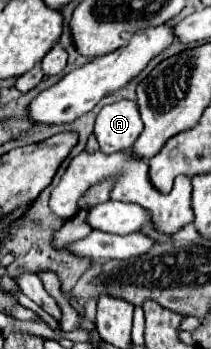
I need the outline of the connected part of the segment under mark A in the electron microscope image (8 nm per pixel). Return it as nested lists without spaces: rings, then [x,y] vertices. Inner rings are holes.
[[[118,100],[100,110],[94,126],[94,134],[98,138],[100,150],[106,154],[130,148],[142,132],[140,112],[136,110],[136,102]]]

